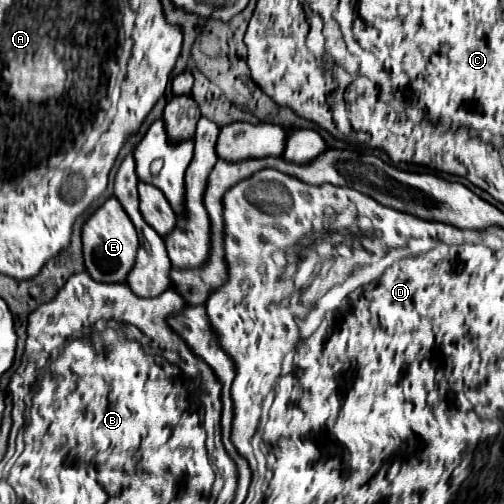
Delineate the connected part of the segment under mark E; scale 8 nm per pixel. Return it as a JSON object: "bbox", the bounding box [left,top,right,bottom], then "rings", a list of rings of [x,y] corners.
{"bbox":[83,198,139,282],"rings":[[[109,198],[101,208],[97,208],[83,226],[83,262],[85,270],[89,270],[89,276],[97,282],[125,282],[129,270],[135,264],[137,248],[139,240],[135,226],[115,198]]]}

